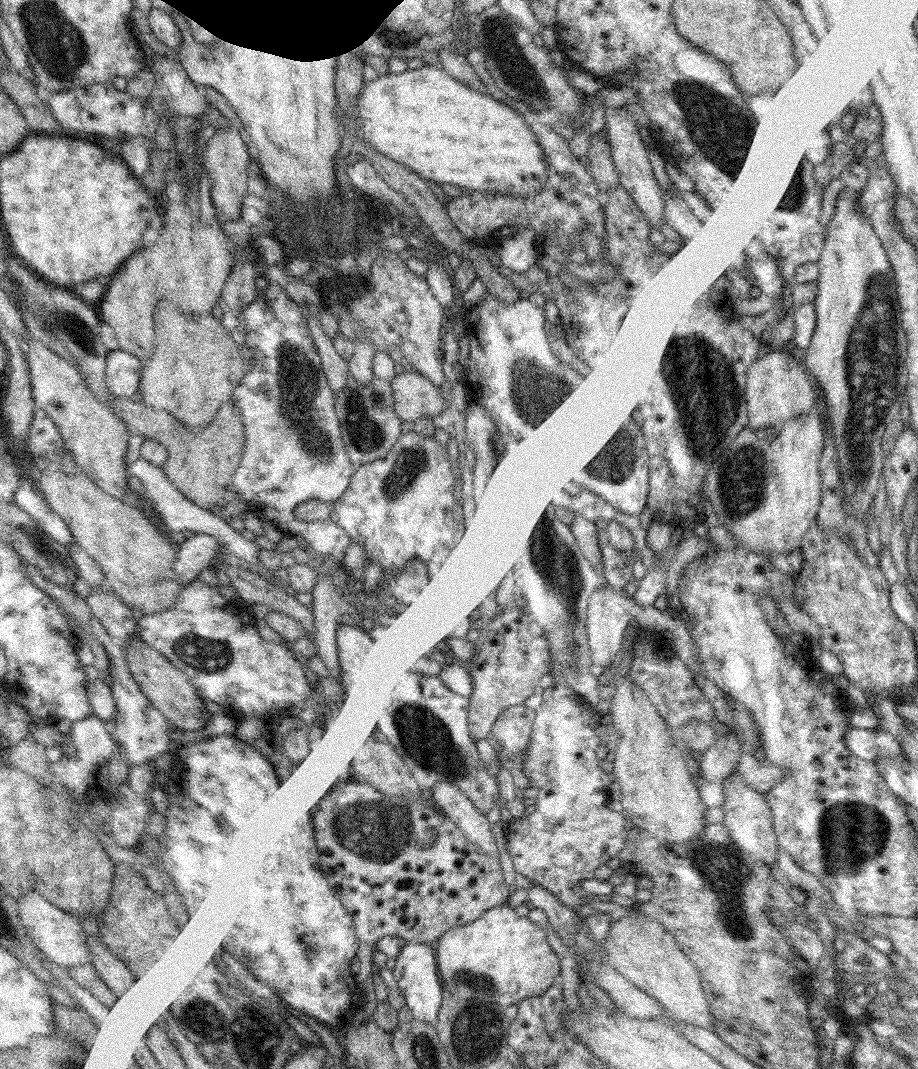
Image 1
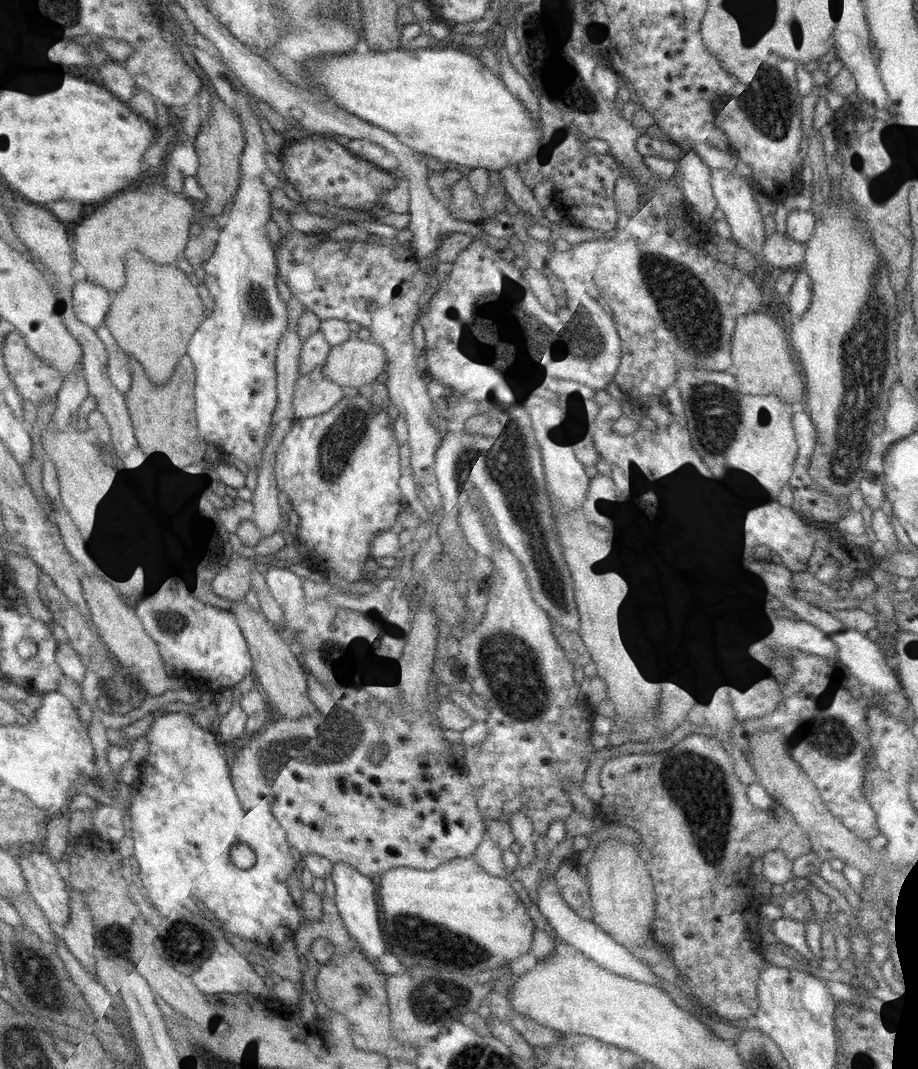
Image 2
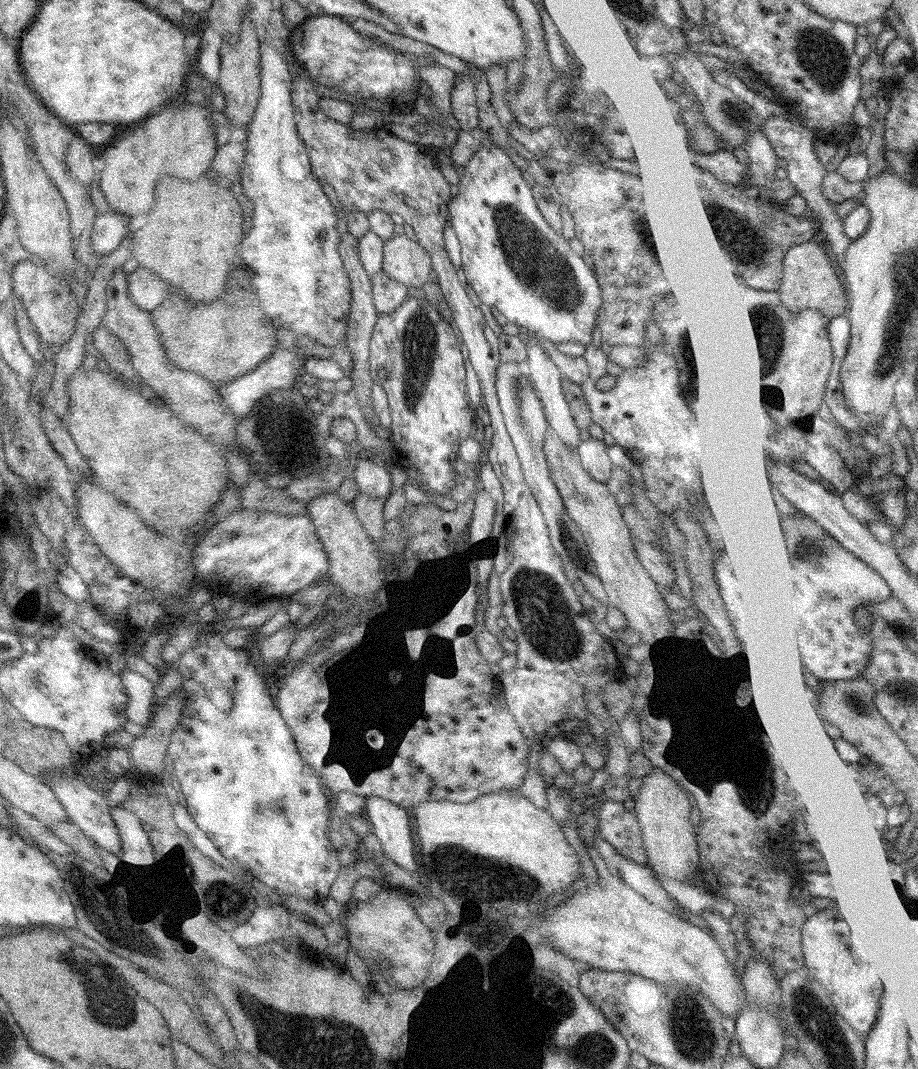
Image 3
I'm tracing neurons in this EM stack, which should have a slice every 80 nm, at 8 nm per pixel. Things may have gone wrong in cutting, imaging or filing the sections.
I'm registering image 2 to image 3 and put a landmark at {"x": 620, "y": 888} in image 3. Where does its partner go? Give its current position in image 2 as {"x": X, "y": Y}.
{"x": 568, "y": 949}

